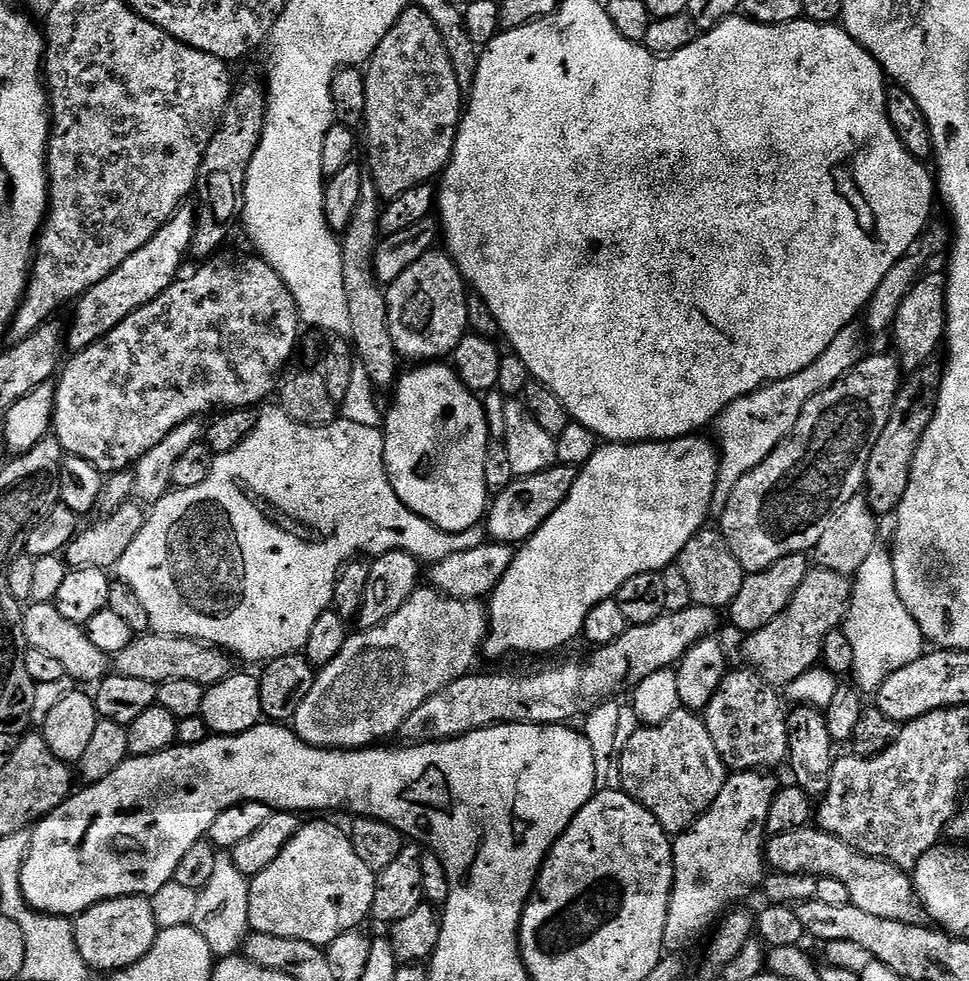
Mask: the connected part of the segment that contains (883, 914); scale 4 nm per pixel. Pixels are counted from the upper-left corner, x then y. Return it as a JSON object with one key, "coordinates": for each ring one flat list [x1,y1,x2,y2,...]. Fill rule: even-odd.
{"coordinates":[[809,826,772,836,766,844,766,860,777,873,808,873,817,878,838,878,842,886,850,890,851,903,878,918,894,918,907,924,918,924,925,919,926,911,917,895,913,877,909,873,907,876,901,865,881,856,868,856,855,845,824,831,823,827]]}

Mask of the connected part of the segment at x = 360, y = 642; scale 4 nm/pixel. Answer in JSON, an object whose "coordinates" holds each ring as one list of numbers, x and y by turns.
{"coordinates":[[431,586,417,587,416,593,386,622,376,628,366,628,349,635,346,646,334,662,319,669,306,702,298,706,294,728,305,740,326,748,366,748,379,745,387,736,396,736,401,726,438,690,450,686,458,678,473,671,476,655,481,655,488,639,490,612,477,600,460,600,457,596,441,594]]}

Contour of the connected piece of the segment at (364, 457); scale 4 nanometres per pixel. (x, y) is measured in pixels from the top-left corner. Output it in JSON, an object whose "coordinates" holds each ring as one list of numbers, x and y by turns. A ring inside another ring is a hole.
{"coordinates":[[283,407,263,409,260,412,258,426,238,446,229,452,217,455,210,478,199,486,176,488,155,501,153,512,147,513,138,538,134,538,126,554,122,554,118,565,118,573,132,587,135,599,142,607,151,627,156,630,167,630,172,636,190,636,205,641,213,646,227,650,229,653,242,656,246,660,277,660,283,656,291,656,307,649,308,639,314,630,314,622,326,611,329,611,336,595,336,579,344,570,345,564,357,559,361,554,375,558,384,552,409,552,429,565,437,564,442,558,450,558,450,554,458,554,462,550,470,550,474,546,485,543,486,532,477,526,465,532,444,532,436,528,431,521,418,515,398,498,396,487,388,474,388,463,384,461,385,433,374,426,359,425,358,422,338,418,333,424,303,424,284,411]]}

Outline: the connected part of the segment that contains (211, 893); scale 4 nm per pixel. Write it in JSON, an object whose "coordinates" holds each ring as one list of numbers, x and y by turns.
{"coordinates":[[221,854,210,882,199,889,198,914,194,914,192,924,210,942,212,952,217,958,237,955,247,945,252,932,250,926,250,888,249,877,244,875,239,864,231,855]]}

